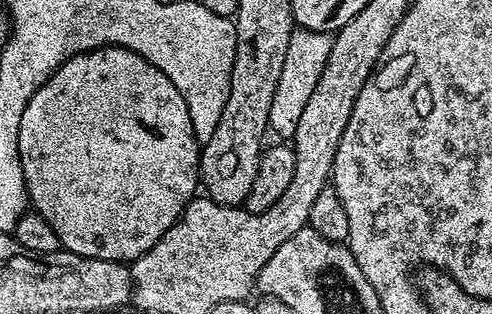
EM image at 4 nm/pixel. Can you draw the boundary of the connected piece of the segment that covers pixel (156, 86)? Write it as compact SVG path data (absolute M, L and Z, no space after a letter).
M99 47L93 51L87 51L81 55L72 55L65 61L55 73L32 94L30 101L24 107L22 113L22 129L18 129L18 149L20 150L20 160L22 161L22 173L24 174L24 184L28 186L28 197L31 206L34 208L35 214L43 217L50 225L50 229L54 229L54 233L58 233L60 238L60 246L63 250L73 251L82 257L94 257L95 259L115 259L117 261L135 261L140 255L145 255L153 245L161 239L166 233L166 229L170 229L180 220L184 214L184 206L194 198L198 191L200 183L200 149L201 140L194 133L194 125L190 125L190 109L186 109L186 101L182 101L182 93L178 93L178 89L174 89L174 85L170 85L170 77L166 77L166 73L162 73L154 65L150 65L150 61L146 61L138 53L134 53L125 47Z

